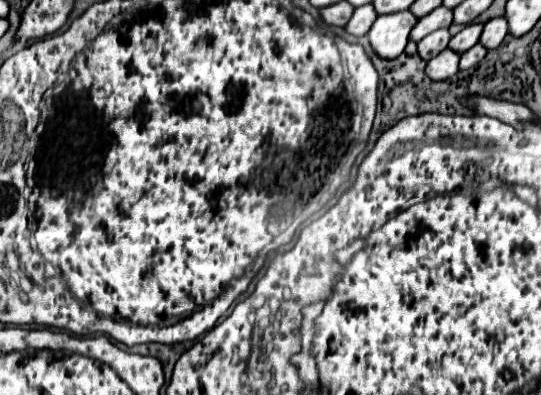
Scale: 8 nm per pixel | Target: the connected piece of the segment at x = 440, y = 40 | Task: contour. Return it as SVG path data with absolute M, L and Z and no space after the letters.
M438 29L438 31L430 33L430 35L426 35L422 41L418 41L418 55L424 61L432 59L434 55L438 55L438 51L442 51L442 49L448 47L450 37L452 35L448 33L448 29Z

